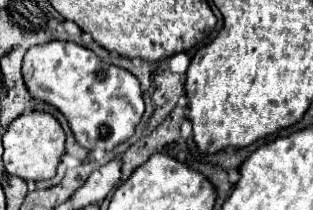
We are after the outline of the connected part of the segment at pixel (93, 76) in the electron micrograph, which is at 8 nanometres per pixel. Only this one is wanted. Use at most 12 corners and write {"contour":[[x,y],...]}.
{"contour":[[74,42],[32,46],[22,76],[86,150],[144,114],[136,76]]}

